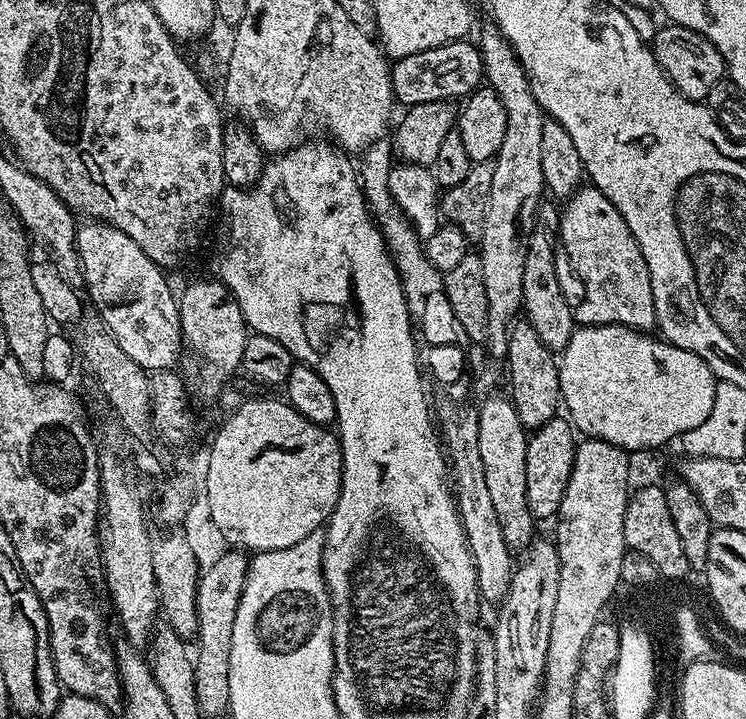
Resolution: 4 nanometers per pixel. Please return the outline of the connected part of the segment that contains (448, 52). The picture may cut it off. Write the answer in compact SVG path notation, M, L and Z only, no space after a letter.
M467 39L455 40L395 61L391 65L392 92L395 99L399 103L401 100L404 106L411 106L439 100L452 102L457 99L455 96L471 96L481 87L484 80L484 63L480 57L479 47L475 43L468 43Z

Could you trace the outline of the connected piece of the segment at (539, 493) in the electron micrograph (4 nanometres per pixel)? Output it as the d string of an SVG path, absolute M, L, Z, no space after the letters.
M560 414L529 435L526 446L526 502L528 511L537 521L551 521L559 512L562 494L566 494L566 482L572 473L577 443L573 425Z

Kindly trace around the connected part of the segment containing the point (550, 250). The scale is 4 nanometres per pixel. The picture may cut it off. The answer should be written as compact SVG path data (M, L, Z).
M542 202L534 214L532 233L528 236L526 266L522 270L522 294L524 295L522 312L534 326L534 330L538 330L538 336L542 338L542 342L546 342L548 348L562 350L570 342L572 332L578 325L573 305L571 303L568 305L568 300L564 297L564 288L560 285L560 276L556 273L561 209L555 203L552 204Z

